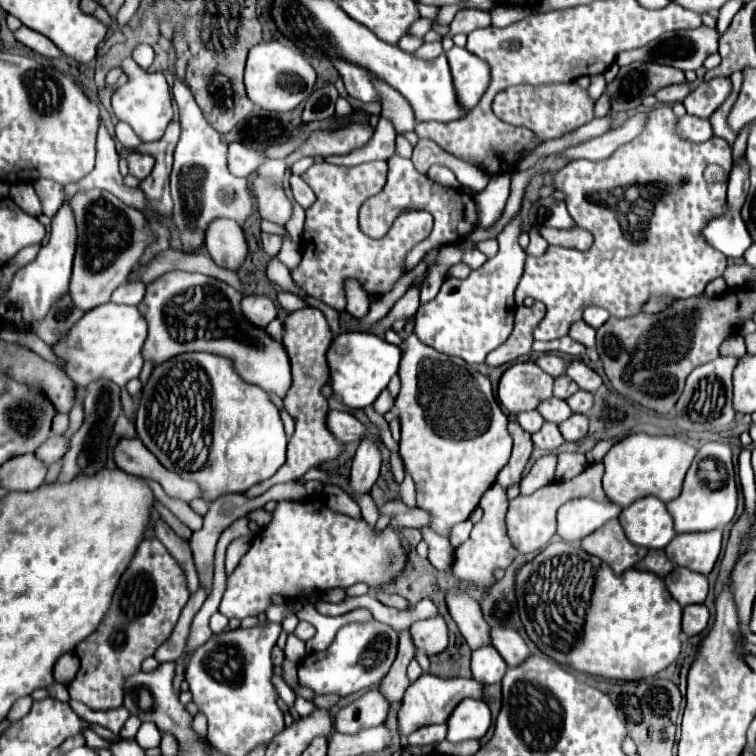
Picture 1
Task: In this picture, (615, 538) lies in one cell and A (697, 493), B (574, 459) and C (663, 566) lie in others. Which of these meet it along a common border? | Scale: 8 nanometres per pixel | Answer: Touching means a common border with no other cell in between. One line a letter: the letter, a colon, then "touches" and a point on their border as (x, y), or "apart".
A: apart
B: apart
C: touches (641, 559)

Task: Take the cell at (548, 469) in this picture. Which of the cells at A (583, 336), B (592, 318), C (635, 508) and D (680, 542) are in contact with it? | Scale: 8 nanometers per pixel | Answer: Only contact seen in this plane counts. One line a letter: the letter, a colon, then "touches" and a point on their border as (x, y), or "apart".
A: apart
B: apart
C: apart
D: apart

